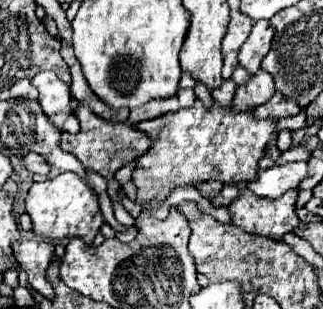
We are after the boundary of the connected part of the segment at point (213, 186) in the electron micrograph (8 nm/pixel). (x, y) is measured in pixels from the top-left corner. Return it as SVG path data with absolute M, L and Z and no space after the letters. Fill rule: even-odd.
M207 180L207 182L201 182L201 184L195 184L195 188L201 192L201 196L205 196L205 198L213 198L213 196L217 196L219 192L221 192L221 188L223 188L223 182L217 182L217 180Z

